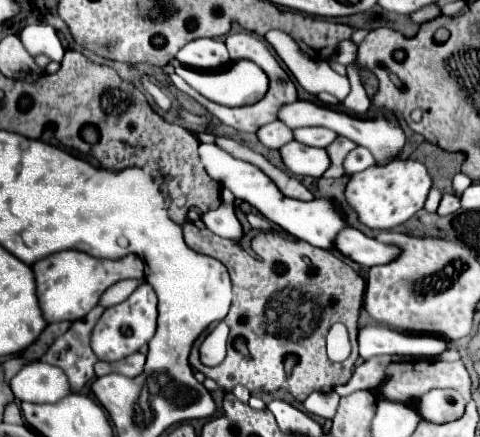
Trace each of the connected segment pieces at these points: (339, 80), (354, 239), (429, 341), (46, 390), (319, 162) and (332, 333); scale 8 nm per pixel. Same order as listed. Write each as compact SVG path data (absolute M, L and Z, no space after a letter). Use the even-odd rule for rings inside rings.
M268 31L266 41L276 49L280 59L308 93L318 95L326 91L335 95L340 102L350 93L348 77L338 75L326 61L312 59L298 47L298 43L288 33Z
M344 229L336 237L336 249L356 261L362 267L374 267L374 265L384 265L388 261L394 261L402 251L398 245L388 245L382 243L374 237L364 235L358 229Z
M364 325L358 331L360 357L366 361L376 355L406 355L406 357L438 357L448 349L448 339L436 335L398 333L386 325Z
M42 361L24 365L10 381L10 389L18 401L28 403L54 403L72 393L66 373Z
M290 141L280 149L284 165L294 175L310 175L310 177L322 177L324 171L330 165L330 157L326 149L320 147L308 147L300 145L298 141Z
M334 323L328 331L328 357L332 361L344 361L350 355L350 341L348 341L348 331L342 323Z

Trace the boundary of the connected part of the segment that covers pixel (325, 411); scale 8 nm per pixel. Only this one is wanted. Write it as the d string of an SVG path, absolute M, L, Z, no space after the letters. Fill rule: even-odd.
M330 391L330 393L312 393L303 402L306 412L309 414L324 417L324 419L332 419L338 407L338 393Z

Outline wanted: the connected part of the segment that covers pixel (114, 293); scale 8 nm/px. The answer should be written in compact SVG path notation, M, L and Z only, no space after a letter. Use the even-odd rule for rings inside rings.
M124 279L124 281L112 285L110 289L104 291L104 295L100 299L100 305L110 307L110 305L116 305L116 303L124 301L136 287L140 287L140 283L144 283L144 279Z

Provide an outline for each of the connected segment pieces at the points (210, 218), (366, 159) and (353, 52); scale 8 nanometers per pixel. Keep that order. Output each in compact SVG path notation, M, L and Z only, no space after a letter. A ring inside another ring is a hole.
M222 203L218 209L206 211L201 216L201 220L212 233L216 233L220 237L226 237L226 239L240 239L242 237L240 221L234 215L234 205Z
M356 147L354 151L350 151L348 157L346 157L346 161L344 161L344 169L346 169L348 175L358 173L358 171L364 171L364 169L368 169L368 167L372 167L372 165L376 165L376 163L374 163L374 157L372 157L372 153L370 153L368 149L364 149L364 147Z
M344 40L338 46L338 53L336 53L336 61L338 63L344 63L344 65L348 65L348 63L352 63L352 61L356 61L357 58L358 46L353 43L351 40Z

